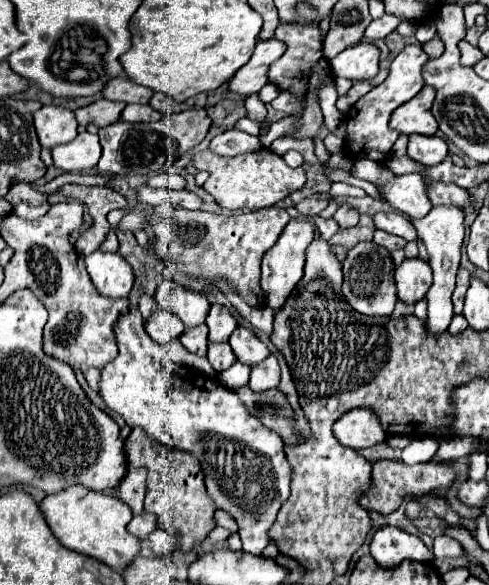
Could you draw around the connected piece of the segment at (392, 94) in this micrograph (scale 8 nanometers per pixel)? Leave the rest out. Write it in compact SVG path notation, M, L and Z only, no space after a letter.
M411 44L405 46L395 60L391 62L391 70L389 76L385 78L385 82L381 82L379 86L375 86L367 96L363 96L347 114L347 140L343 144L343 154L347 154L351 160L375 160L379 164L383 164L387 160L387 156L391 154L391 148L395 144L395 140L399 138L397 130L389 128L389 116L395 108L399 108L401 104L409 102L413 96L419 94L419 90L423 88L423 78L421 78L421 66L427 62L427 54L423 52L423 48L419 44Z

